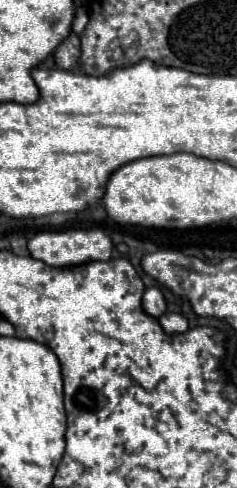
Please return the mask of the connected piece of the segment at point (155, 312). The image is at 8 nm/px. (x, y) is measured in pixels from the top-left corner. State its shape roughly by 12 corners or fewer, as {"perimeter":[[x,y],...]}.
{"perimeter":[[157,287],[143,295],[143,311],[155,319],[165,313],[165,299]]}

